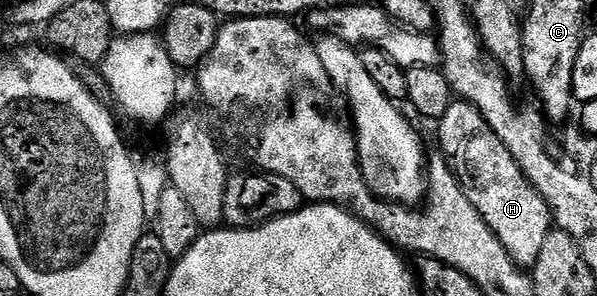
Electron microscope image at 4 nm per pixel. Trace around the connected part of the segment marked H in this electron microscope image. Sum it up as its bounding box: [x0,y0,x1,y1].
[438,100,554,268]

